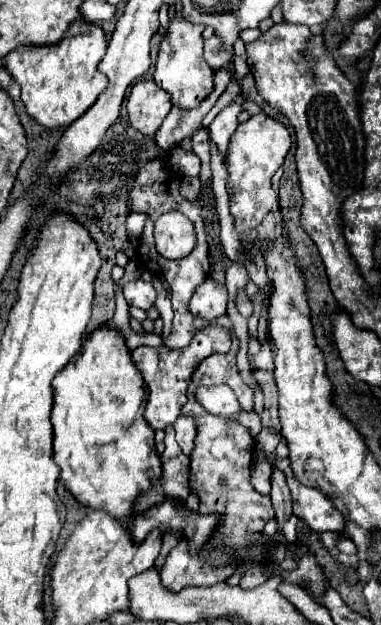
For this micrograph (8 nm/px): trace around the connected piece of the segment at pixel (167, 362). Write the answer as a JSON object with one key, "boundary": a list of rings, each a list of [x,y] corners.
{"boundary":[[[211,324],[211,328],[203,328],[193,342],[187,348],[169,348],[165,344],[161,346],[137,346],[135,350],[131,350],[133,362],[137,364],[139,372],[143,374],[143,380],[149,388],[149,398],[147,398],[147,408],[145,408],[145,420],[151,424],[151,428],[165,428],[167,424],[173,424],[181,412],[181,406],[187,402],[187,388],[189,388],[189,380],[197,368],[197,364],[201,364],[201,360],[205,360],[205,356],[209,356],[209,352],[227,352],[231,348],[231,334],[219,326],[219,324]]]}

